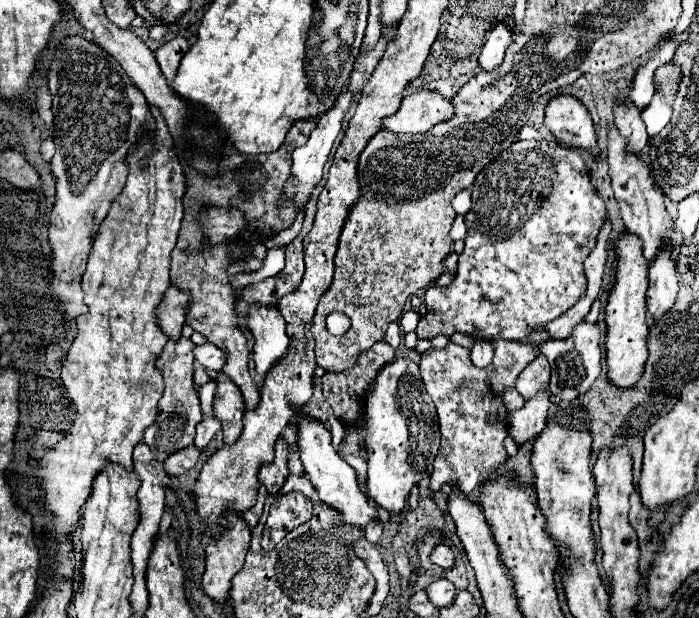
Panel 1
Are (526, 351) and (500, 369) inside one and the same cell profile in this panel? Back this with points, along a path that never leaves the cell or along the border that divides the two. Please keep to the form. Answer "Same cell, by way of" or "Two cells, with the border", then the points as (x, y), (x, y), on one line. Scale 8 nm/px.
Same cell, by way of (510, 376)

